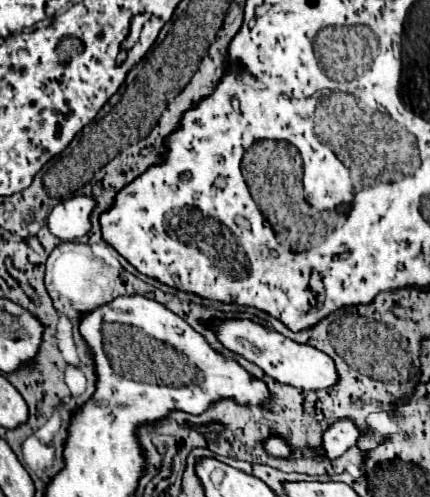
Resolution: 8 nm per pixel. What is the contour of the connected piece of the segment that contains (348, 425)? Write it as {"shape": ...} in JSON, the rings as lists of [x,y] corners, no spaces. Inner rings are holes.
{"shape":[[[340,419],[340,423],[334,423],[328,427],[328,435],[324,435],[324,451],[326,457],[334,459],[340,457],[348,447],[352,447],[360,437],[358,427],[350,419]]]}

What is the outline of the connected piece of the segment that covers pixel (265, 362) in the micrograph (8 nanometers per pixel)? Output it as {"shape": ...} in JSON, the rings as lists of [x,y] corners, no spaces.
{"shape":[[[248,319],[214,321],[212,329],[216,331],[220,343],[226,349],[230,349],[232,353],[238,353],[244,359],[256,363],[260,369],[264,369],[266,375],[270,375],[272,379],[276,379],[280,383],[294,385],[294,387],[300,387],[300,389],[318,391],[318,389],[328,389],[328,387],[336,385],[338,379],[340,379],[338,373],[336,373],[334,361],[326,353],[322,353],[322,351],[318,351],[310,345],[300,345],[300,343],[280,335],[274,329],[264,329],[262,325],[258,325],[254,321],[248,321]]]}

